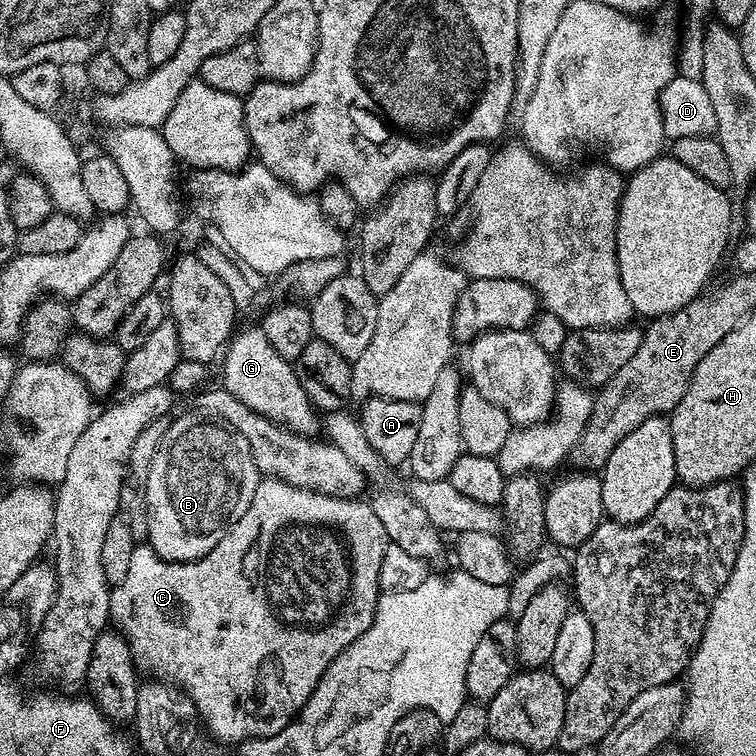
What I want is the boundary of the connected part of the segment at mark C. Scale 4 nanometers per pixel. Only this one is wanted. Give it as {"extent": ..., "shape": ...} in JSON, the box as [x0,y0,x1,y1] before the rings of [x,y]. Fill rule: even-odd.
{"extent":[110,479,388,746],"shape":[[[261,479],[254,490],[254,498],[250,498],[250,506],[246,514],[230,526],[230,530],[201,560],[189,564],[169,564],[161,560],[157,552],[147,542],[137,543],[134,554],[130,554],[130,567],[126,573],[126,582],[115,585],[111,589],[110,620],[121,636],[127,640],[132,659],[137,669],[144,668],[153,677],[171,682],[194,702],[196,715],[201,721],[208,723],[208,728],[217,736],[224,746],[239,746],[245,740],[264,740],[283,730],[302,710],[302,706],[314,694],[322,674],[326,674],[326,666],[350,646],[370,626],[376,613],[376,603],[380,601],[381,591],[378,582],[378,570],[382,570],[382,554],[387,550],[388,535],[382,530],[382,522],[374,518],[364,520],[366,504],[363,499],[346,496],[327,496],[314,490],[295,488],[281,480]]]}

